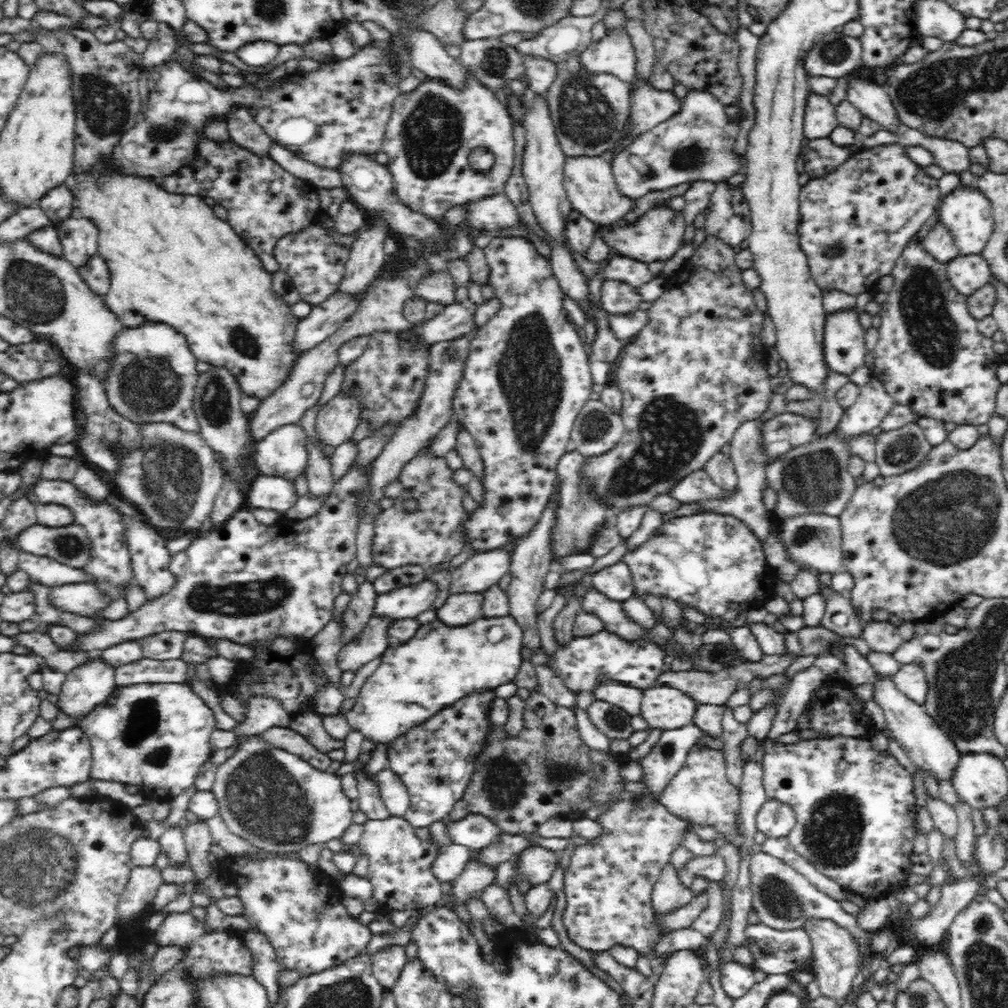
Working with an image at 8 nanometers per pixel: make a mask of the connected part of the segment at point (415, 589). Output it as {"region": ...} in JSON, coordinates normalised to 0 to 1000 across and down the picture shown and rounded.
{"region":[[[425,573],[409,581],[393,583],[383,589],[376,589],[373,594],[371,611],[381,611],[395,617],[403,613],[413,614],[426,605],[435,591],[435,583]]]}

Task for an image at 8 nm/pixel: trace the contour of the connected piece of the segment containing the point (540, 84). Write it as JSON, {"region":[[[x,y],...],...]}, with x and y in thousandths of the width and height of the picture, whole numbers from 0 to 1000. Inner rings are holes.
{"region":[[[525,54],[518,55],[520,66],[522,66],[521,83],[533,94],[542,93],[544,87],[551,81],[555,73],[552,63]]]}

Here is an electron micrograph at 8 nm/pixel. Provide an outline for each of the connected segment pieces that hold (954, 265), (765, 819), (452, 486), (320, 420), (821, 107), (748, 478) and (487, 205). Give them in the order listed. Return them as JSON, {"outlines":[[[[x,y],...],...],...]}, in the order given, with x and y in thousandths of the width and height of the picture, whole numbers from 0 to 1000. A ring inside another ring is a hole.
{"outlines":[[[[950,253],[940,261],[939,273],[946,286],[955,293],[963,293],[968,287],[982,280],[985,273],[978,257],[972,253]]],[[[761,794],[750,809],[751,823],[762,831],[781,830],[790,817],[790,811],[783,798]]],[[[426,442],[412,452],[407,458],[401,460],[400,467],[395,476],[401,479],[401,486],[397,492],[391,495],[389,503],[377,508],[375,518],[372,519],[372,541],[371,556],[372,561],[391,565],[397,562],[417,562],[423,564],[432,563],[439,558],[446,557],[451,552],[456,552],[460,548],[458,534],[454,527],[457,520],[457,512],[460,512],[458,503],[459,493],[464,490],[463,483],[452,480],[447,475],[449,466],[441,458],[440,452],[429,452],[424,448]],[[409,493],[415,497],[415,504],[411,508],[402,507],[399,500],[401,496]]],[[[333,390],[314,411],[313,427],[315,435],[331,444],[348,436],[357,418],[357,401],[355,392]]],[[[804,91],[799,104],[798,136],[804,139],[823,137],[825,129],[833,123],[828,115],[828,105],[819,95]]],[[[753,415],[743,417],[736,420],[727,431],[724,439],[723,453],[726,455],[729,467],[732,473],[732,482],[729,489],[721,495],[714,497],[710,495],[696,495],[690,497],[690,502],[694,502],[696,506],[706,507],[708,509],[717,509],[718,511],[726,511],[738,517],[743,525],[754,534],[755,541],[757,536],[764,530],[764,518],[766,513],[760,504],[758,504],[758,482],[761,480],[760,461],[764,458],[764,453],[758,445],[758,432],[756,432],[756,423],[759,419]]],[[[501,191],[466,200],[463,204],[462,221],[466,226],[482,230],[508,224],[522,224],[522,220],[516,218],[512,204]]]]}

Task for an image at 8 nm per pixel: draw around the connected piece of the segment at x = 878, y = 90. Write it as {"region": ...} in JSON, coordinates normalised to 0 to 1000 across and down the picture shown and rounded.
{"region":[[[848,74],[841,83],[840,92],[839,100],[855,111],[856,116],[871,122],[874,129],[887,132],[889,129],[897,131],[900,128],[892,119],[878,85],[865,83]]]}

